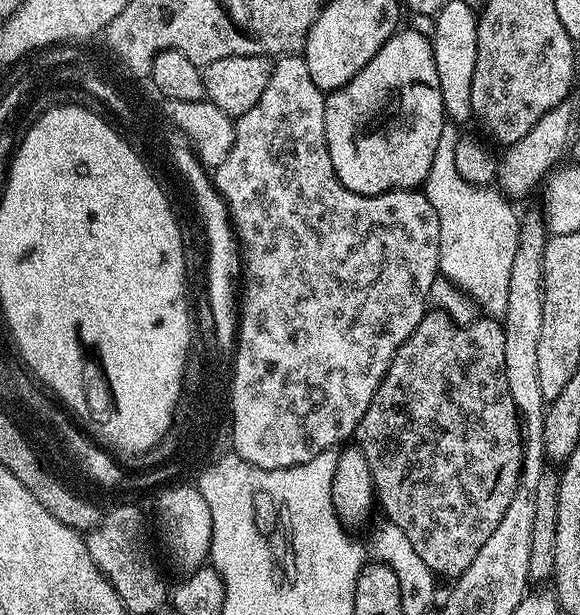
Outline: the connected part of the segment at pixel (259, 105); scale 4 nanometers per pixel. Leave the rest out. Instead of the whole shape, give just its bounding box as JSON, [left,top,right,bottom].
[214,55,440,470]

